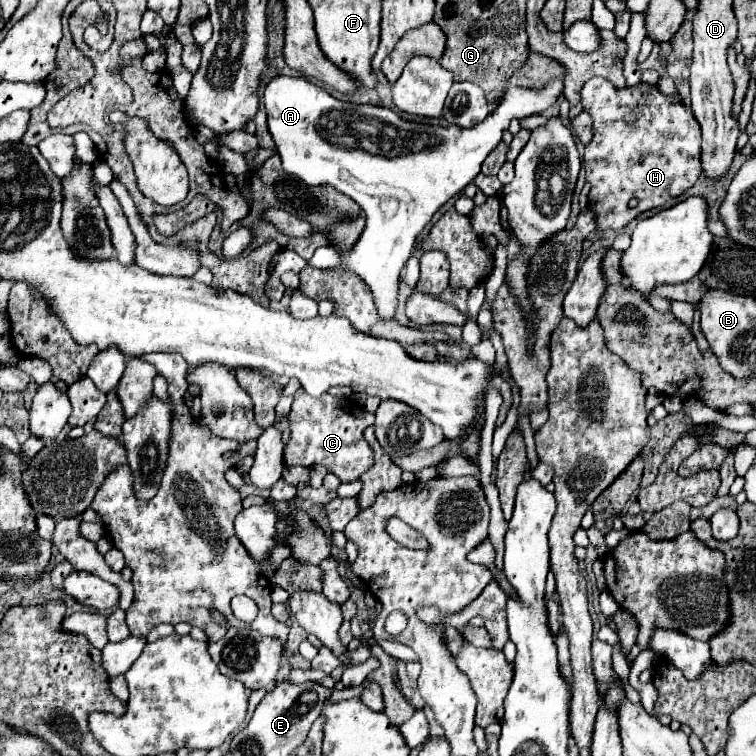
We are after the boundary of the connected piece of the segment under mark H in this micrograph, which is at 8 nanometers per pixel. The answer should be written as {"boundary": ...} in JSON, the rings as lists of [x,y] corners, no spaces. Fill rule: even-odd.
{"boundary":[[[592,77],[590,81],[586,81],[586,85],[582,87],[580,91],[582,95],[582,105],[584,105],[584,111],[592,115],[592,131],[594,131],[594,137],[592,141],[586,145],[584,149],[584,169],[586,169],[586,181],[592,185],[590,189],[590,195],[588,195],[588,207],[596,213],[596,231],[606,231],[606,229],[622,229],[624,225],[628,225],[634,217],[638,217],[640,213],[648,211],[648,209],[654,209],[654,207],[660,207],[664,205],[668,199],[674,199],[678,195],[682,195],[684,191],[688,191],[700,177],[702,173],[702,165],[700,165],[700,125],[696,125],[696,119],[692,115],[692,111],[688,111],[680,99],[672,99],[672,97],[664,97],[658,93],[658,89],[654,85],[646,85],[646,83],[640,83],[640,85],[634,85],[634,87],[624,87],[624,89],[616,89],[610,85],[610,81],[602,79],[602,77]],[[632,197],[638,197],[640,203],[638,203],[638,209],[632,209],[628,207],[628,201]]]}

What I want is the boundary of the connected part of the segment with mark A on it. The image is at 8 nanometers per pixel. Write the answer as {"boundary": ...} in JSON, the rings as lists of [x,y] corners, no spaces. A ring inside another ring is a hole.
{"boundary":[[[278,75],[274,77],[266,89],[264,89],[264,105],[268,115],[268,131],[276,143],[276,151],[282,159],[282,167],[286,173],[300,177],[308,185],[332,185],[340,193],[352,197],[366,213],[366,225],[362,235],[358,237],[356,245],[348,251],[338,251],[332,247],[320,247],[316,249],[314,257],[309,261],[302,259],[296,251],[284,249],[277,254],[272,277],[280,277],[285,271],[294,271],[299,274],[306,266],[328,269],[328,267],[340,267],[352,269],[360,279],[372,289],[374,305],[380,313],[380,319],[388,321],[396,315],[398,305],[398,285],[400,285],[400,271],[404,263],[410,259],[414,251],[414,241],[420,235],[420,231],[430,223],[432,215],[454,195],[458,195],[472,179],[480,173],[480,165],[486,159],[486,155],[500,143],[502,131],[508,129],[512,117],[528,117],[534,113],[540,113],[548,109],[558,95],[562,93],[562,81],[546,83],[542,91],[524,89],[524,87],[510,87],[506,95],[502,97],[502,103],[486,117],[482,123],[464,129],[464,127],[438,127],[428,123],[416,123],[406,121],[398,117],[392,109],[380,107],[380,105],[358,105],[348,103],[332,97],[322,87],[306,81],[304,77],[288,77]],[[340,141],[350,141],[350,147],[340,145]]]}

